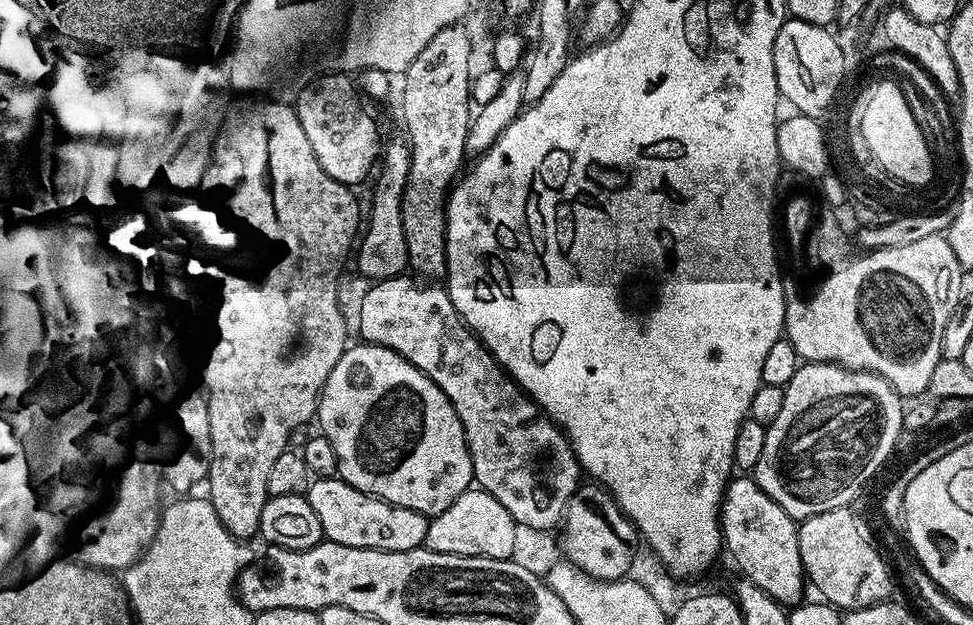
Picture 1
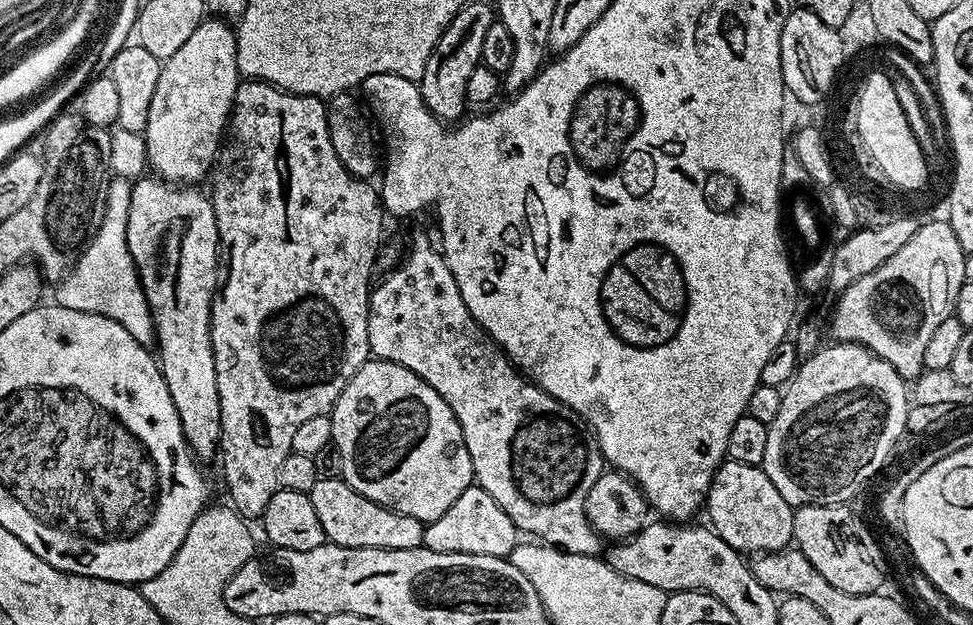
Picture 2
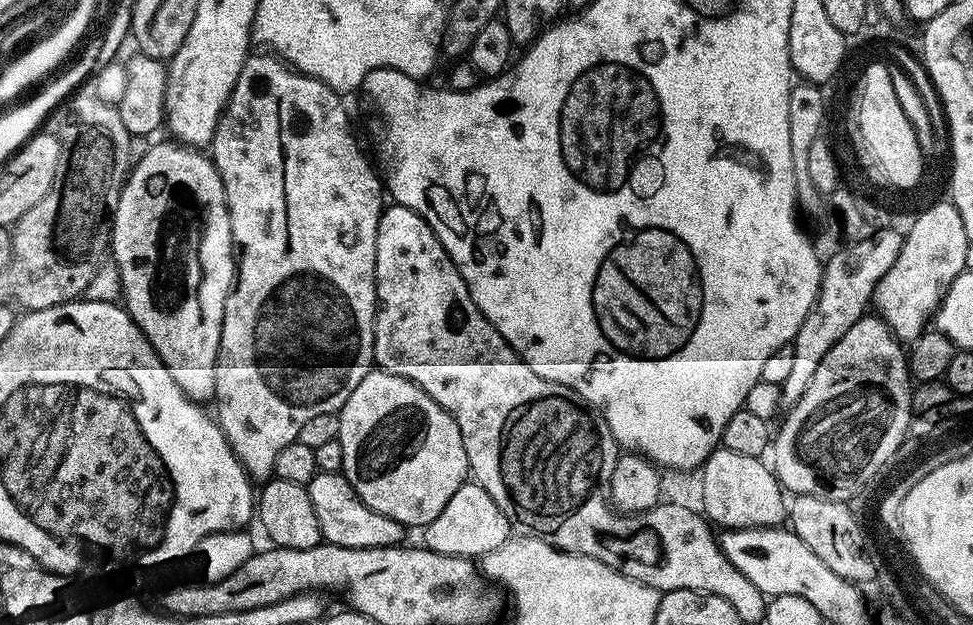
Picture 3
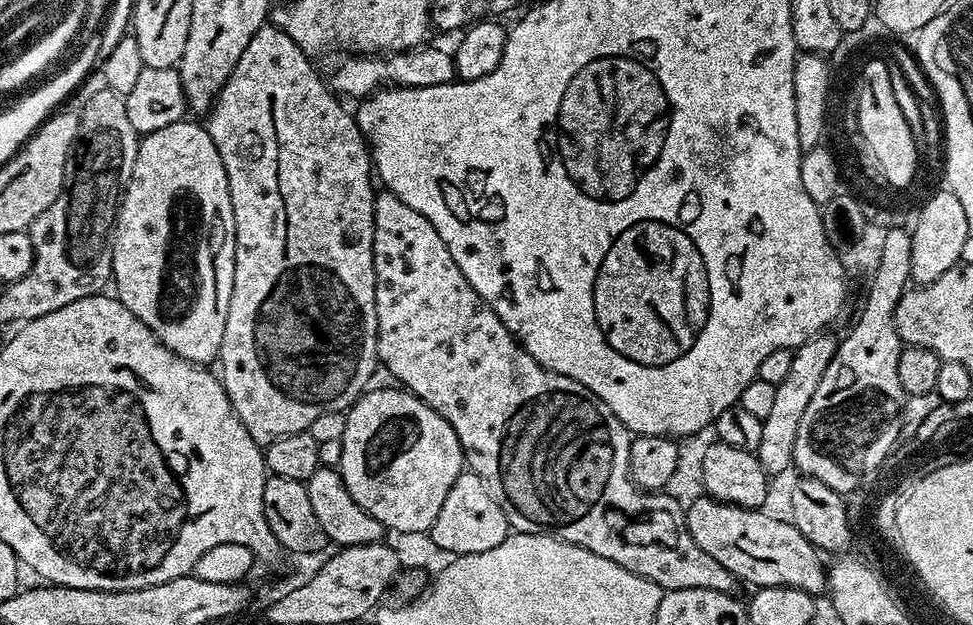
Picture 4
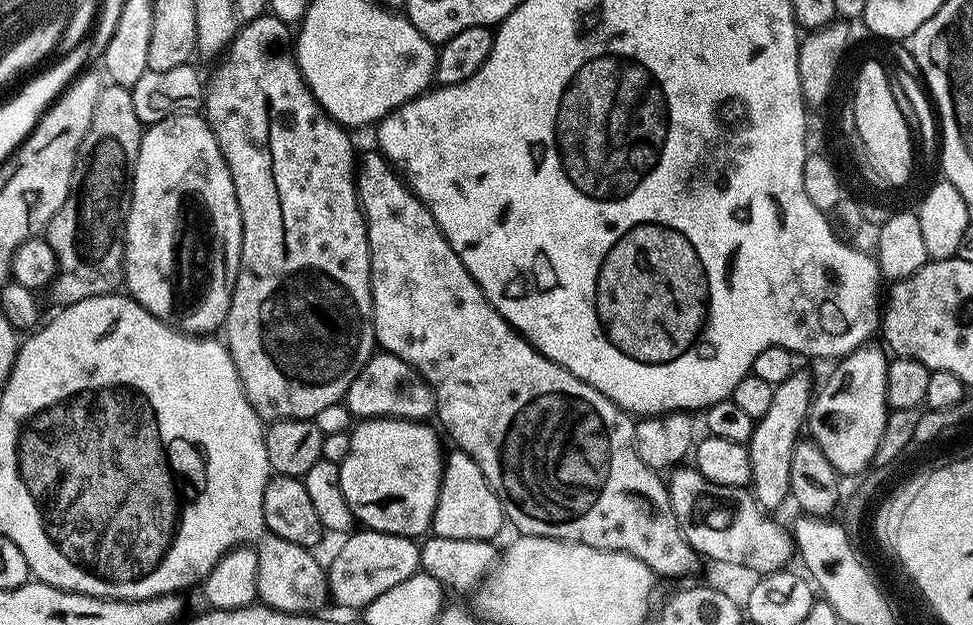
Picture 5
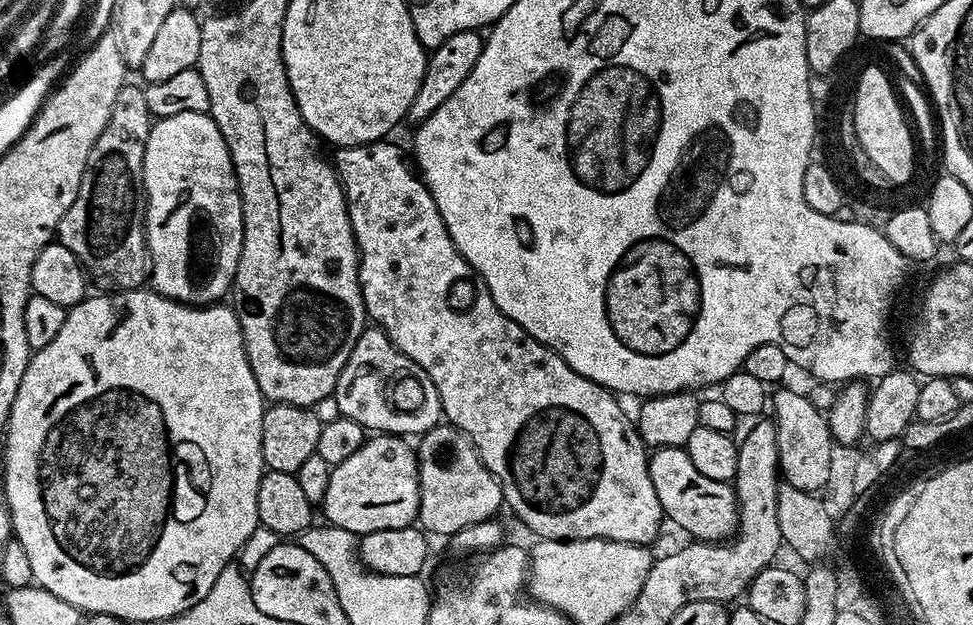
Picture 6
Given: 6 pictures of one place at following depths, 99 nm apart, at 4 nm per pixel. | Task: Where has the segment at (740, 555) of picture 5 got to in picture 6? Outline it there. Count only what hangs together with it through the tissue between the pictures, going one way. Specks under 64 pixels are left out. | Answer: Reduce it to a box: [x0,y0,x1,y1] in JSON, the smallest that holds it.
[648,448,738,542]

